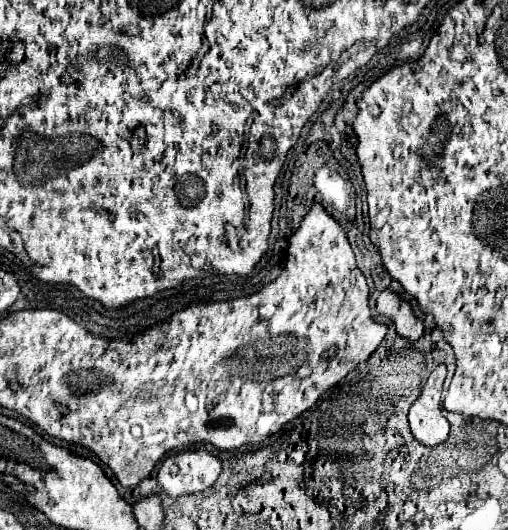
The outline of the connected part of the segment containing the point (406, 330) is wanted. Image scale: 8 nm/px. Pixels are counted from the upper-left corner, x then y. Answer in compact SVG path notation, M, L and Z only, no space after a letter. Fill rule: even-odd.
M383 290L379 294L377 312L391 318L397 328L397 334L409 342L415 342L425 330L423 322L415 316L411 304L407 304L399 294L395 294L391 290Z

